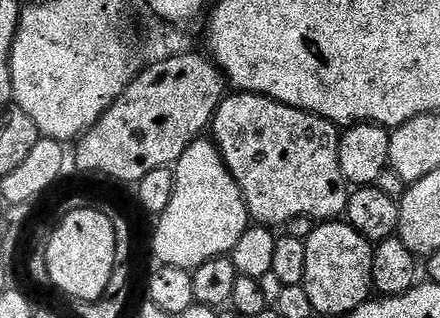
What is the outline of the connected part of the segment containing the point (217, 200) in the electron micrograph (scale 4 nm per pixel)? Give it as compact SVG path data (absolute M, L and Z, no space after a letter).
M199 137L184 149L184 153L174 164L174 188L172 189L172 201L168 201L168 209L164 209L162 215L157 216L154 227L154 255L159 264L168 267L179 267L188 272L204 265L204 261L212 261L229 256L233 251L236 241L251 226L250 211L246 207L244 197L240 193L240 185L232 177L224 157L218 152L218 146L206 137Z

